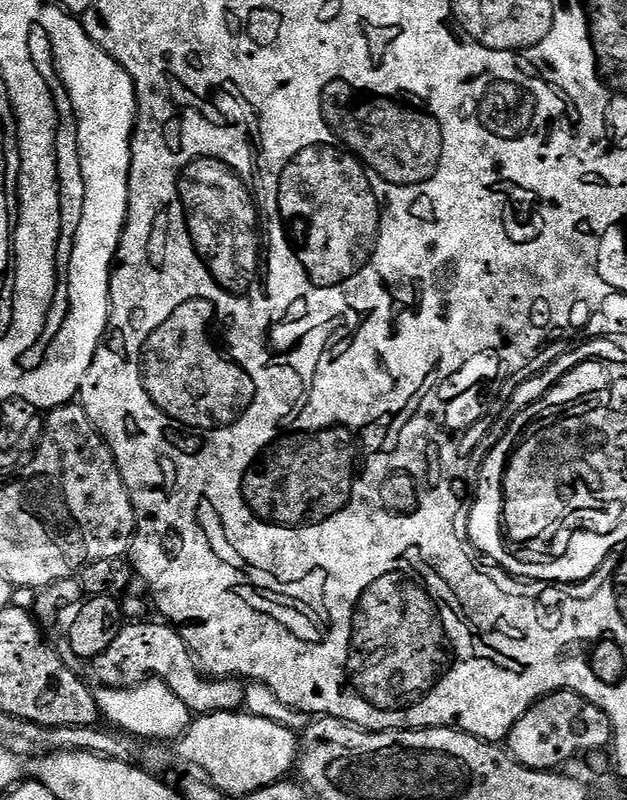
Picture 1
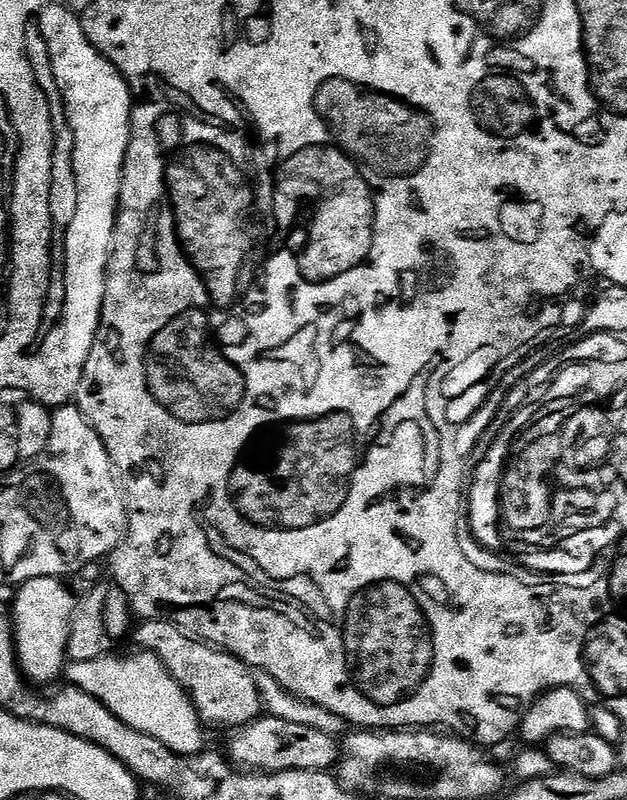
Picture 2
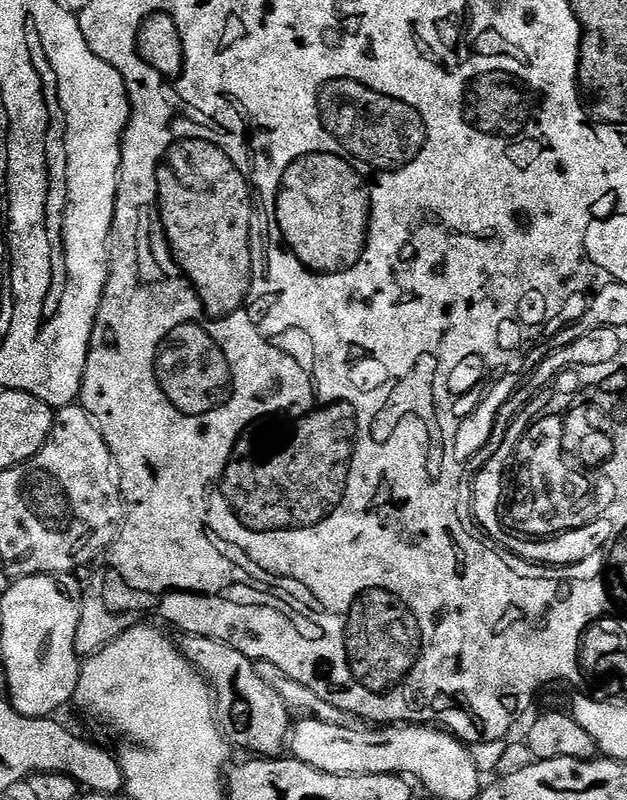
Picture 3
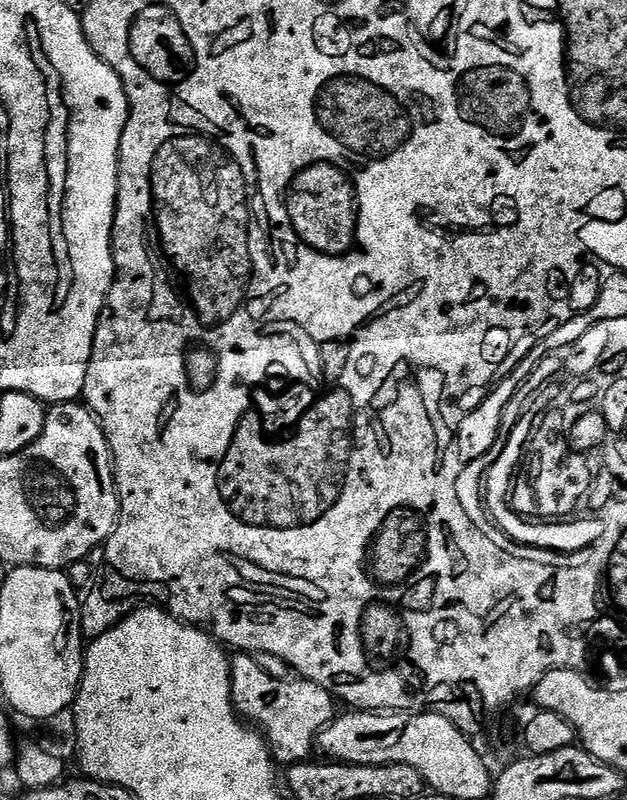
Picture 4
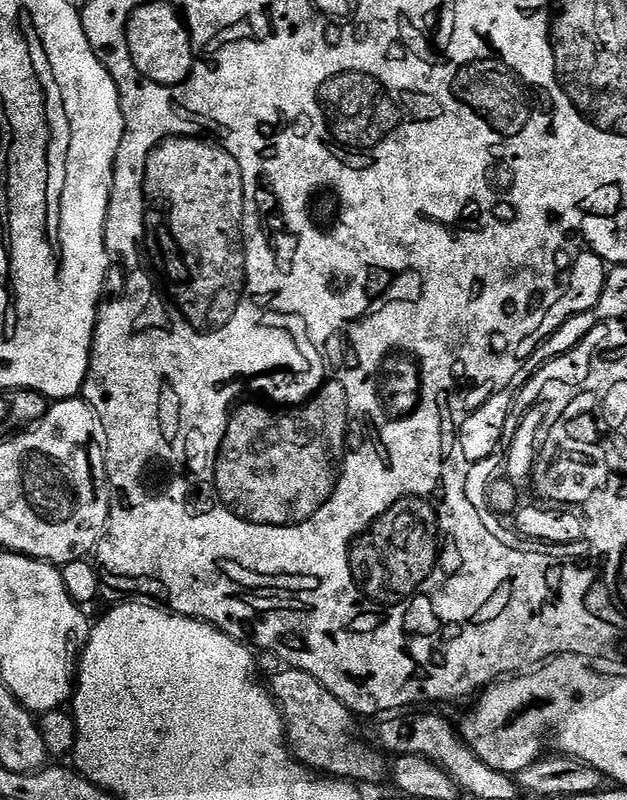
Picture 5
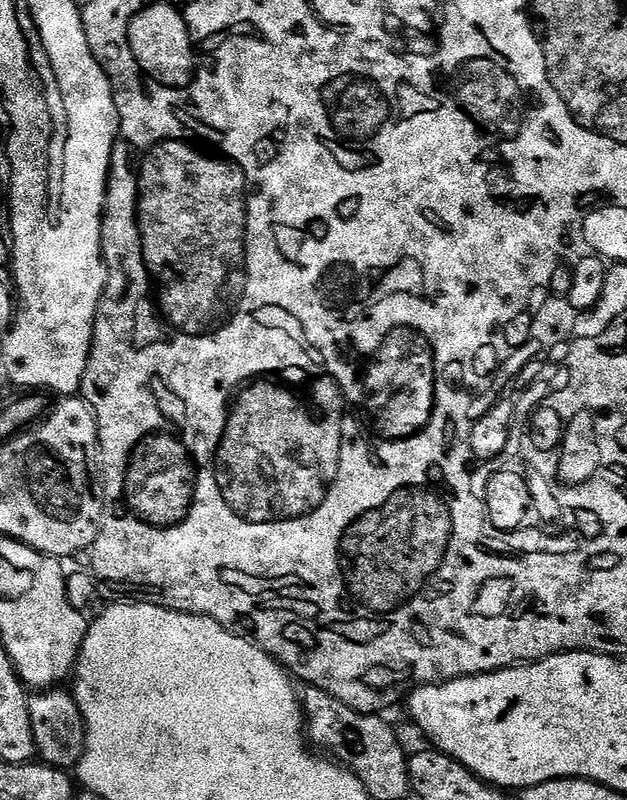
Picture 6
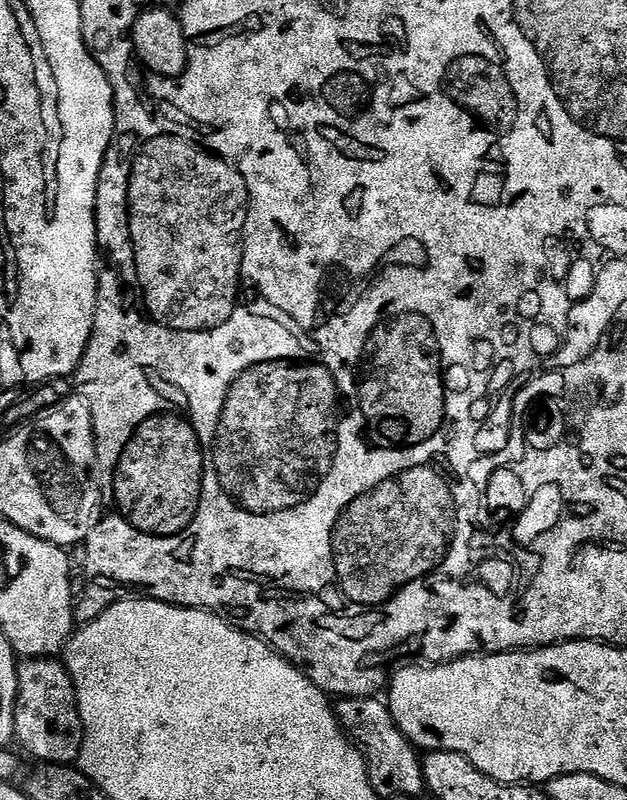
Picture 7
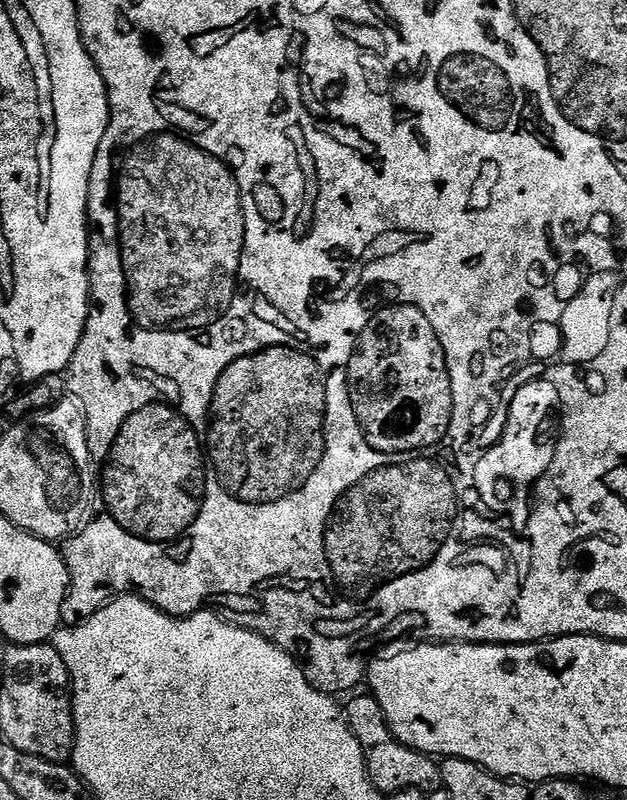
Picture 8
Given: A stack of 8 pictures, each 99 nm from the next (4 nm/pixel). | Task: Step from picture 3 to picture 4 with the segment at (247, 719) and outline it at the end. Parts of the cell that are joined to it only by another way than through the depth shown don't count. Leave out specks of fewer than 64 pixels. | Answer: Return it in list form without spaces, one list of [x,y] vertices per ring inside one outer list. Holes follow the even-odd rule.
[[[236,654],[231,657],[232,706],[237,716],[247,718],[259,729],[268,741],[268,748],[277,765],[305,763],[311,757],[308,755],[311,754],[312,748],[314,752],[317,747],[320,732],[337,715],[337,701],[325,688],[309,680],[279,680],[278,677],[271,676],[266,669],[260,668],[256,660],[259,659],[248,654]]]

